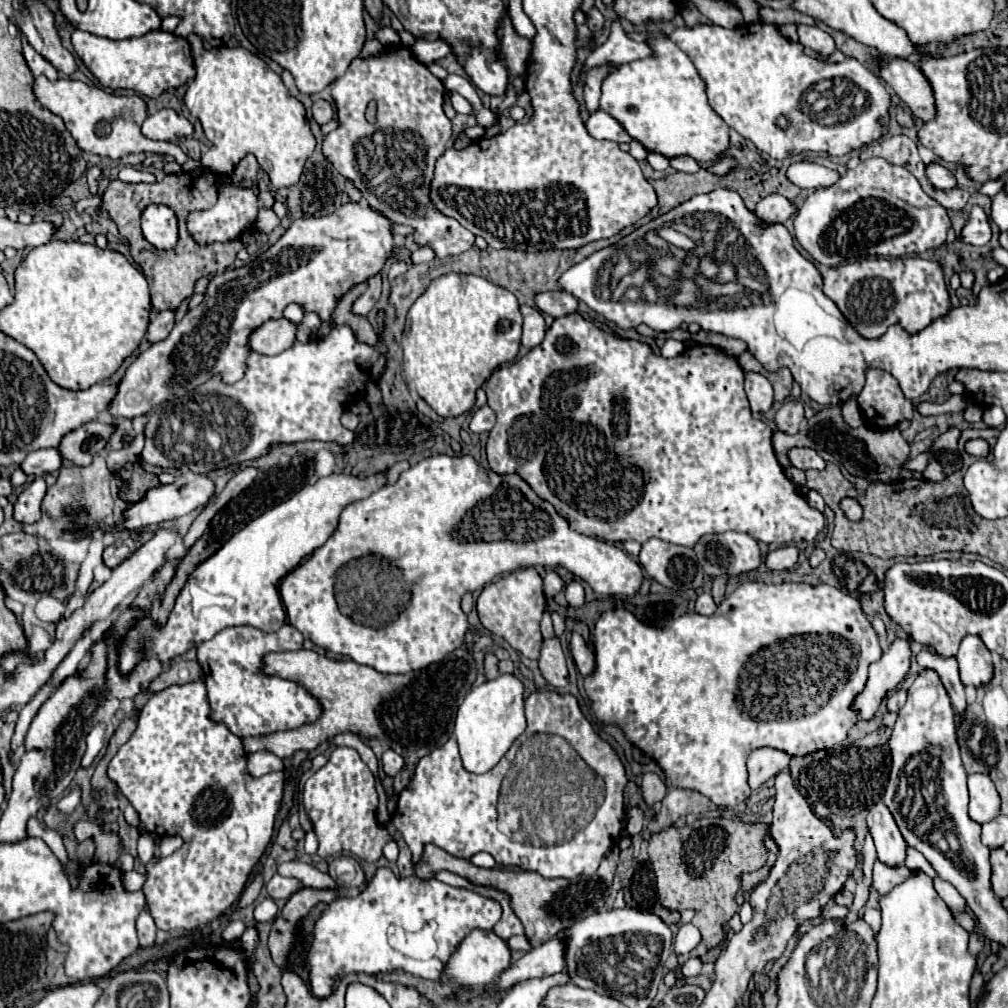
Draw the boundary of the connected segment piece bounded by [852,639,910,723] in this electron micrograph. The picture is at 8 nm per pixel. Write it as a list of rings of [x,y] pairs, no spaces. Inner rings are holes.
[[[896,639],[880,661],[870,665],[870,677],[866,687],[856,695],[852,709],[856,711],[856,723],[870,721],[878,713],[880,703],[888,691],[896,689],[910,669],[910,643]]]

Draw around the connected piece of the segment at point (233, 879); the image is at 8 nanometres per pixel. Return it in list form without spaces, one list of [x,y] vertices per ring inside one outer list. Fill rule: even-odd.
[[[204,681],[172,685],[170,689],[154,693],[140,713],[138,727],[130,741],[118,749],[108,767],[108,777],[140,817],[138,831],[182,835],[184,839],[182,849],[174,851],[170,857],[150,859],[150,863],[146,863],[146,883],[142,891],[156,927],[162,931],[192,931],[216,919],[240,897],[252,867],[260,861],[272,839],[274,817],[282,803],[284,773],[276,771],[260,779],[244,775],[246,755],[242,741],[224,725],[214,725],[208,715],[210,705],[206,701]]]

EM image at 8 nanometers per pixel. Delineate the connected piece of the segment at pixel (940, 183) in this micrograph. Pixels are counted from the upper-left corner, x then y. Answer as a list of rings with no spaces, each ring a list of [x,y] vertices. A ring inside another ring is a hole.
[[[932,161],[926,167],[926,177],[930,179],[930,183],[936,189],[952,189],[952,187],[956,187],[956,177],[952,175],[952,171],[948,171],[944,165],[940,165],[936,161]]]

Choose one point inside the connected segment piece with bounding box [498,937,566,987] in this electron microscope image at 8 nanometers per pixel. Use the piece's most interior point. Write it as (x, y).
(547, 959)

